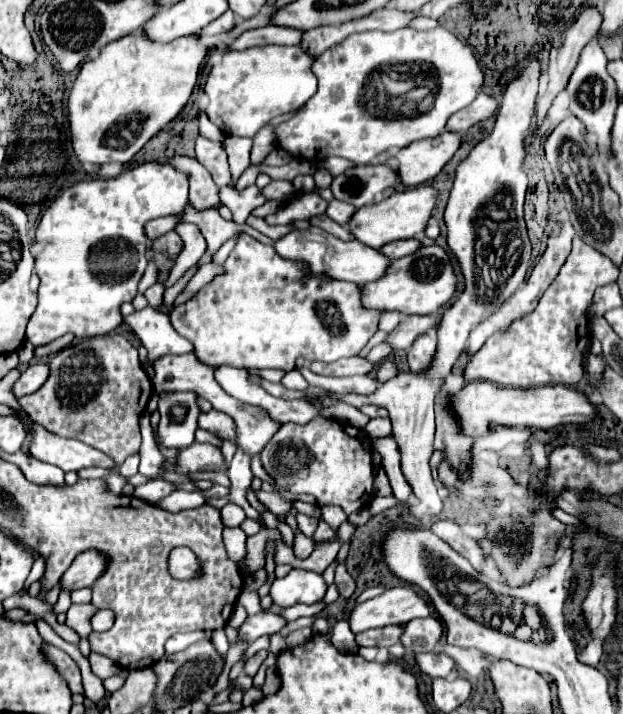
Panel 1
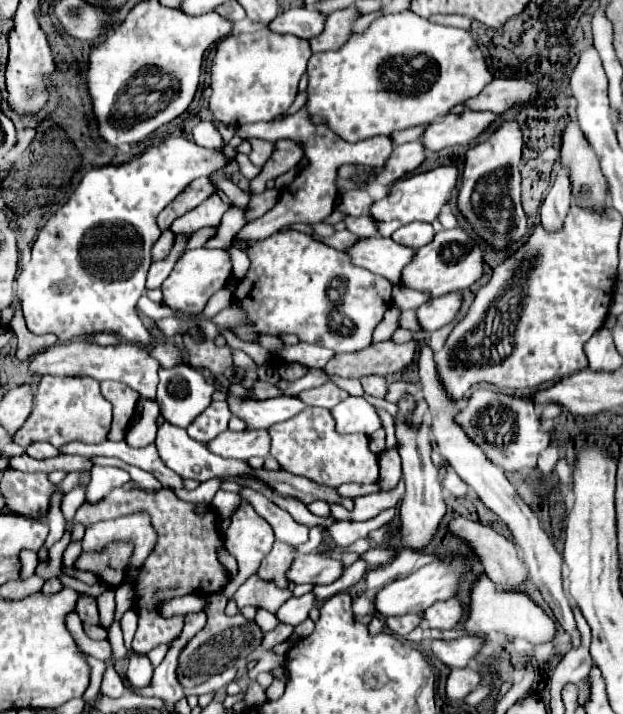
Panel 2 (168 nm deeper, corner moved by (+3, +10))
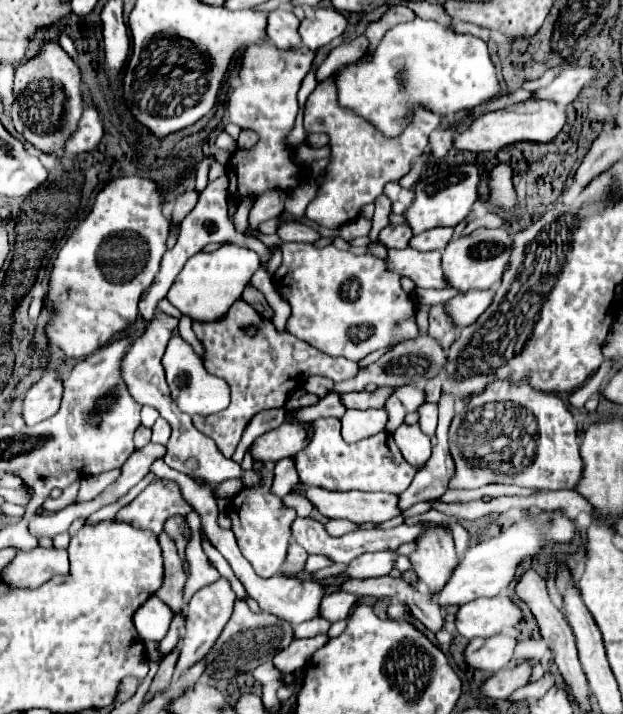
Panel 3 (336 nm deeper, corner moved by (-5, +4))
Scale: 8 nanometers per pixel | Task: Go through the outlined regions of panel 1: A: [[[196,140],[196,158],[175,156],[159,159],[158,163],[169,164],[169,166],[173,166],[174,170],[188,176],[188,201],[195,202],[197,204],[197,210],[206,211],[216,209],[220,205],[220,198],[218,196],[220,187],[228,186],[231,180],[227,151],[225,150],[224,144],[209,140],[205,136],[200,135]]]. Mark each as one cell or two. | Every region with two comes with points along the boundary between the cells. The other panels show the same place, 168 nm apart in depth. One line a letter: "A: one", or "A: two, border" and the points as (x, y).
A: two, border (195, 159), (208, 173), (220, 186)

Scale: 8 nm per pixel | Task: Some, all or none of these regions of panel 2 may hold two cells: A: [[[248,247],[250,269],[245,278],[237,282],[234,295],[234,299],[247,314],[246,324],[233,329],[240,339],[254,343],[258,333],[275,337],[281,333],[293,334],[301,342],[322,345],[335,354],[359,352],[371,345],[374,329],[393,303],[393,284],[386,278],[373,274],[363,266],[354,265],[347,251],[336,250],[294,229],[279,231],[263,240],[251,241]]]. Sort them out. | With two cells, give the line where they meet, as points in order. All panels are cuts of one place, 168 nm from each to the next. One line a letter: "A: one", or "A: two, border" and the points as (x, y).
A: one

